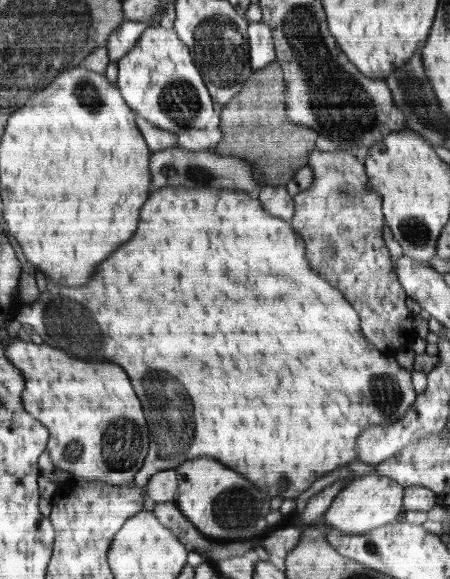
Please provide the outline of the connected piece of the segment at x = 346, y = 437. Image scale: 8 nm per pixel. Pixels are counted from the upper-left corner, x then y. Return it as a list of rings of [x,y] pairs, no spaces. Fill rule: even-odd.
[[[162,187],[156,190],[158,192],[154,190],[150,192],[152,202],[148,202],[148,206],[144,206],[140,214],[140,230],[136,232],[136,238],[132,238],[132,242],[122,244],[120,250],[116,250],[116,254],[108,258],[108,262],[102,262],[100,270],[88,284],[88,308],[94,310],[92,314],[96,314],[96,322],[100,322],[100,326],[110,328],[110,330],[104,330],[104,334],[110,336],[112,350],[104,350],[104,352],[108,354],[116,352],[116,356],[112,356],[112,362],[124,366],[124,370],[132,374],[132,382],[136,382],[136,394],[144,398],[144,410],[148,410],[148,422],[152,422],[152,450],[148,453],[143,468],[126,486],[147,487],[151,478],[163,470],[175,469],[177,466],[182,466],[184,462],[195,461],[196,458],[216,458],[218,462],[224,462],[224,464],[228,462],[232,470],[240,470],[244,478],[252,478],[252,482],[260,486],[260,492],[268,496],[296,498],[306,488],[310,488],[310,484],[316,482],[320,476],[325,477],[326,472],[332,472],[338,466],[358,460],[356,440],[362,430],[370,426],[390,427],[406,416],[407,410],[416,400],[416,392],[410,382],[410,370],[404,370],[393,354],[382,352],[372,345],[365,335],[362,336],[362,332],[358,334],[362,317],[344,298],[341,291],[332,287],[320,274],[314,274],[310,270],[308,260],[304,258],[305,243],[302,242],[302,236],[292,228],[291,221],[275,216],[272,218],[273,215],[264,210],[259,199],[252,199],[248,192],[186,187]],[[280,480],[288,480],[290,486],[286,492],[278,488]]]

